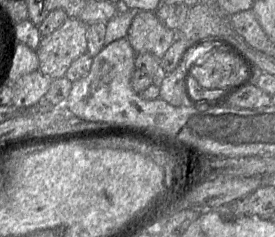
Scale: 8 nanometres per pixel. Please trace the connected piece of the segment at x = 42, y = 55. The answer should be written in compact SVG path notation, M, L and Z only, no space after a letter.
M68 18L62 26L47 36L41 36L36 50L38 70L51 79L64 77L71 63L79 56L87 53L87 28L88 25L78 18Z

